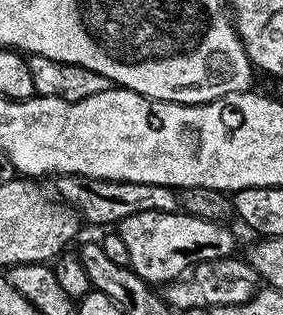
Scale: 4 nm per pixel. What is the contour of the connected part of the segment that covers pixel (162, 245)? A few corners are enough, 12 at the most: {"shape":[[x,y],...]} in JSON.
{"shape":[[171,209],[118,224],[129,266],[167,285],[194,263],[226,259],[222,222]]}

